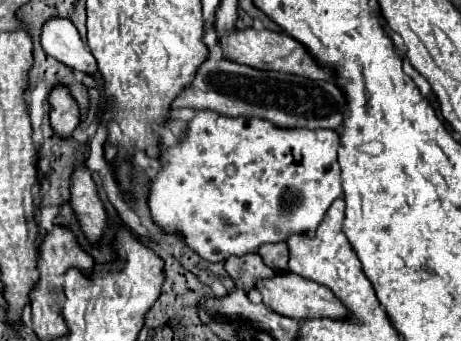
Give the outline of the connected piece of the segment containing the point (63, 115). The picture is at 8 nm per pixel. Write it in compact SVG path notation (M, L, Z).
M55 85L49 93L51 127L59 137L71 137L79 125L79 107L65 85Z

